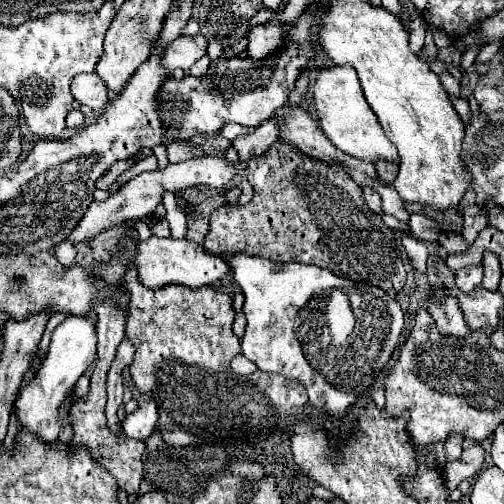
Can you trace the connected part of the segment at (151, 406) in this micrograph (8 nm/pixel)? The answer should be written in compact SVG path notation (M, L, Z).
M151 398L151 400L139 404L139 408L135 412L127 414L127 418L123 420L123 432L135 440L147 440L157 426L157 418L159 418L157 404Z

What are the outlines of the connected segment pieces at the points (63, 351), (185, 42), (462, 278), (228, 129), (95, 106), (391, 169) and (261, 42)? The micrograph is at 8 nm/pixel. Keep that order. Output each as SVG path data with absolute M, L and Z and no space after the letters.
M67 316L51 334L49 352L37 372L37 376L22 387L19 398L15 402L15 414L19 420L19 426L29 428L31 432L37 432L39 438L45 442L57 440L63 424L59 422L57 408L69 394L69 390L75 386L79 376L95 362L95 348L97 348L97 330L95 322L89 316Z
M201 34L179 36L163 48L161 66L169 68L169 70L181 68L181 70L187 72L205 52L207 52L207 40Z
M481 264L467 266L467 268L461 268L455 272L455 282L461 292L473 292L481 284L481 280L483 280Z
M225 124L223 130L221 130L221 136L229 138L229 140L235 140L237 136L247 136L251 130L253 130L253 128L243 128L243 126L239 126L239 124Z
M77 74L71 82L71 94L79 104L91 110L103 110L107 104L107 88L95 74Z
M375 160L375 170L377 170L377 176L383 180L383 182L393 182L397 178L397 164L395 162L387 162L387 160Z
M261 24L255 26L249 34L249 46L247 54L253 60L263 60L275 52L279 52L285 46L287 32L283 32L281 24Z

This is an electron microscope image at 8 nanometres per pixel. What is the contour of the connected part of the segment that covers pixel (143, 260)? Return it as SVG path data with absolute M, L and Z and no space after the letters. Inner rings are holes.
M151 236L149 240L137 244L137 256L133 264L137 266L139 282L147 288L163 288L167 284L185 284L191 288L201 288L207 284L215 284L217 280L229 274L227 264L221 256L213 256L205 248L191 244L187 240L157 238L157 236Z

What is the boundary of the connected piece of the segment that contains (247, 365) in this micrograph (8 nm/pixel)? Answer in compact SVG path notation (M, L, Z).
M241 353L233 358L230 366L235 373L241 376L248 376L257 370L257 366L250 360L247 360Z

